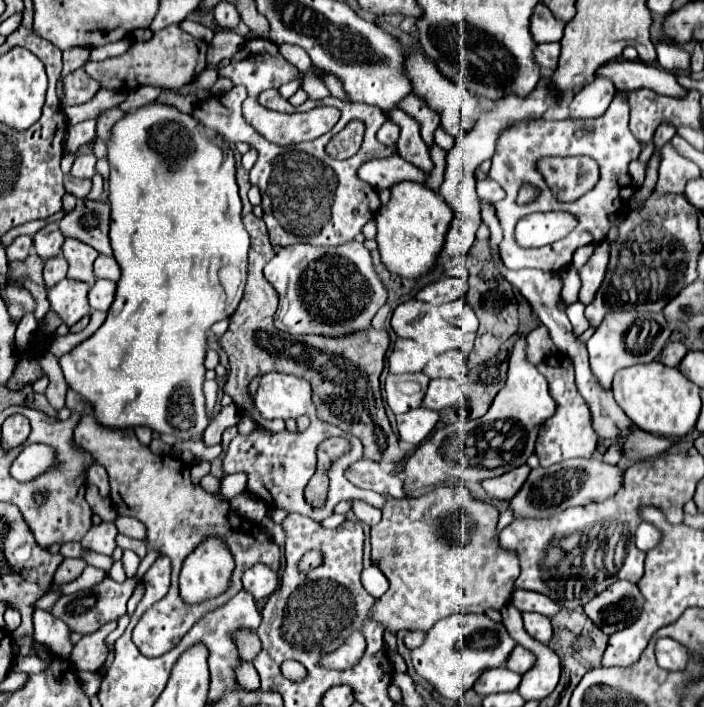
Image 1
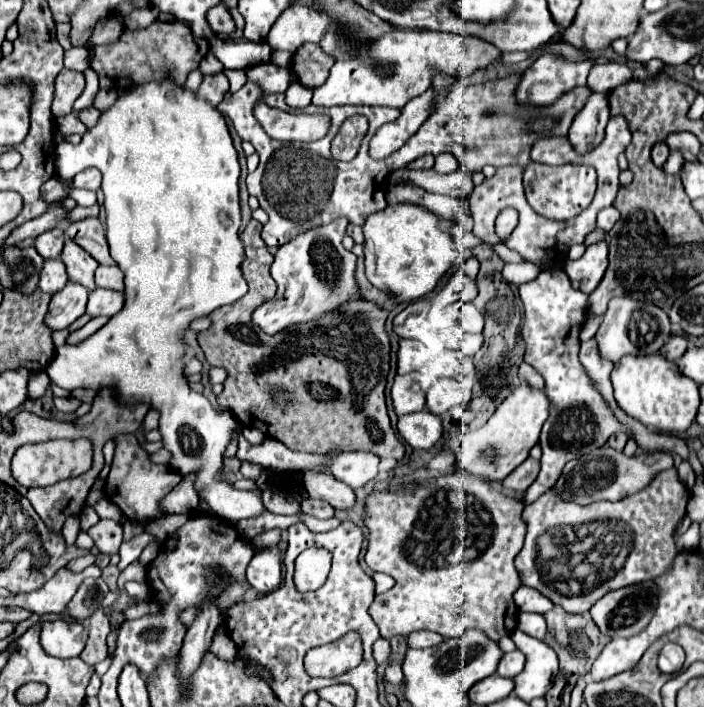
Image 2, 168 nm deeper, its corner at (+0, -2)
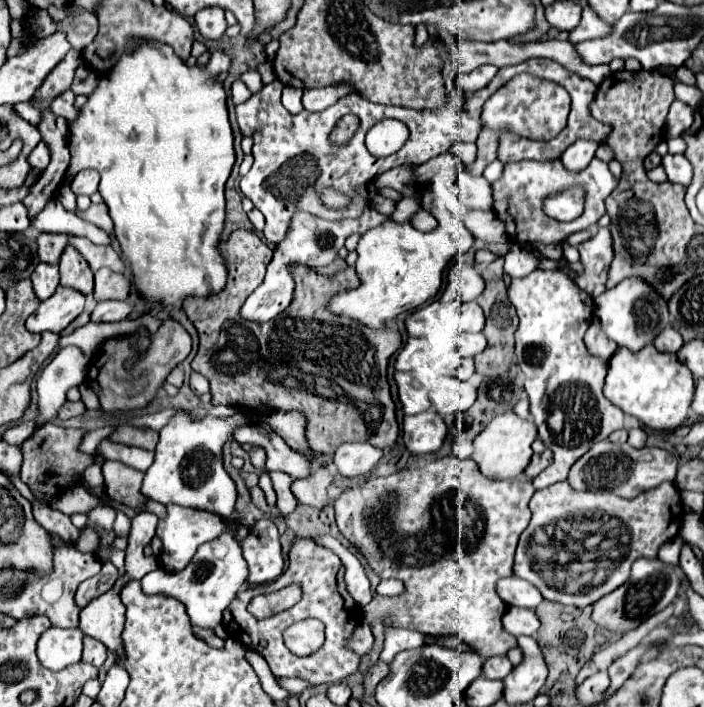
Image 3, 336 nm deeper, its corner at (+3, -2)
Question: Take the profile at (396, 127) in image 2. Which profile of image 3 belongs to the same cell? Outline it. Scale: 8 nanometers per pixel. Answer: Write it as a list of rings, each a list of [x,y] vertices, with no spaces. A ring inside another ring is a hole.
[[[380,121],[366,135],[366,147],[372,155],[386,157],[396,153],[408,139],[408,127],[402,121]]]

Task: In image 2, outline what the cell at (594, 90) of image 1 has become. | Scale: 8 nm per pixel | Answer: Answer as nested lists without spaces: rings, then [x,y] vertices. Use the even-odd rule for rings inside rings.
[[[593,91],[587,97],[583,109],[575,115],[569,129],[569,139],[571,143],[575,143],[577,151],[585,153],[603,139],[609,117],[611,115],[609,115],[609,105],[607,105],[607,95]]]

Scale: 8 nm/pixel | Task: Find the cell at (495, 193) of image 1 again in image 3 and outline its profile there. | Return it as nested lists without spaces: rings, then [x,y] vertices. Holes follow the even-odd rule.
[[[458,141],[458,143],[454,143],[450,147],[450,153],[454,153],[462,163],[472,163],[474,157],[476,157],[476,145],[474,143],[462,143],[462,141]]]

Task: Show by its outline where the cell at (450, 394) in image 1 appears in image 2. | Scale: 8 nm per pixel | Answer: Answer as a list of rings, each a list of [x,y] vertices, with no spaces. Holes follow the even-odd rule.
[[[439,379],[427,391],[427,409],[435,415],[443,415],[455,405],[467,405],[471,401],[471,389],[465,389],[457,379]]]

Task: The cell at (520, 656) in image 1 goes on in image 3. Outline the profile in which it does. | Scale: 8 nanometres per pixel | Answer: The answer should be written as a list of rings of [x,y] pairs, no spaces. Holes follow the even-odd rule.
[[[506,655],[504,657],[490,657],[482,665],[482,673],[488,679],[504,679],[512,669],[514,667],[512,667],[512,663],[508,661]]]

